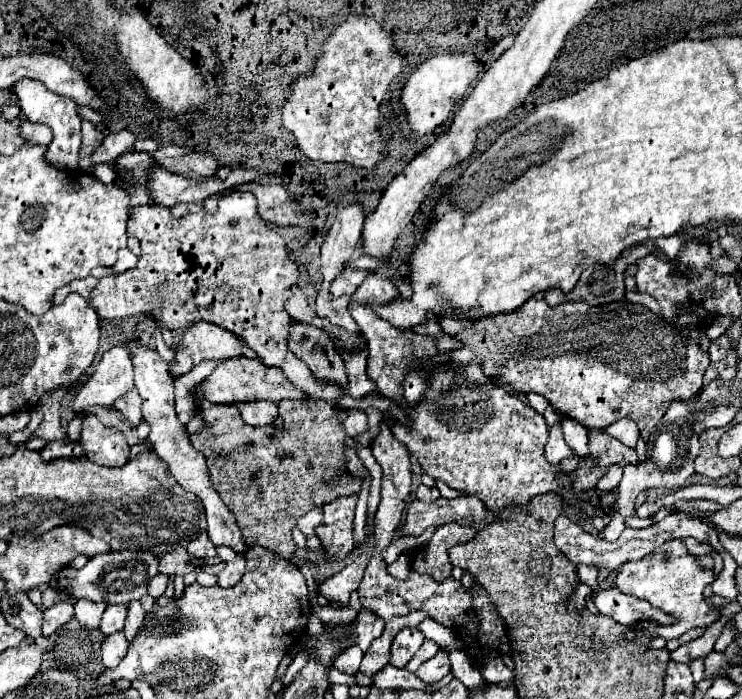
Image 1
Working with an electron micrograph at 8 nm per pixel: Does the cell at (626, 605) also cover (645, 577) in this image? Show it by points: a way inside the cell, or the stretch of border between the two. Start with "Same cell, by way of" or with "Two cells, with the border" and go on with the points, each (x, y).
Two cells, with the border (614, 587), (619, 592), (623, 592), (623, 594), (633, 595), (641, 600), (646, 600), (651, 606), (662, 610), (668, 615)

